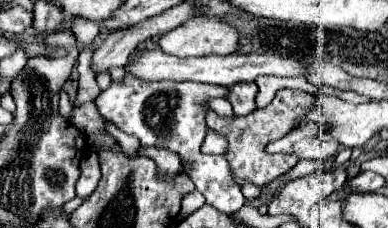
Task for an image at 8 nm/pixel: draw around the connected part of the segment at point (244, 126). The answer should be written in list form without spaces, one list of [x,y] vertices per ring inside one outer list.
[[[280,89],[272,103],[268,103],[264,109],[258,109],[246,117],[234,117],[234,119],[222,119],[216,117],[214,111],[210,109],[206,115],[206,123],[212,131],[222,135],[228,141],[228,151],[224,153],[234,181],[242,187],[246,183],[252,185],[266,185],[280,177],[282,173],[290,171],[298,159],[294,155],[268,155],[264,153],[266,143],[276,141],[290,133],[294,129],[294,123],[308,111],[308,107],[314,103],[314,95],[298,89]]]

